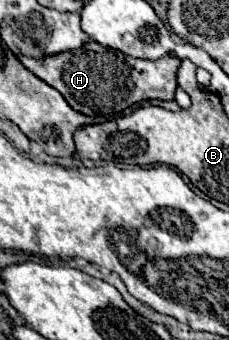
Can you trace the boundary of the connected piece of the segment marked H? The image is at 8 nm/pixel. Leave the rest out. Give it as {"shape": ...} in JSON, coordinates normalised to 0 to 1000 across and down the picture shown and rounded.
{"shape":[[[410,118],[376,124],[332,153],[262,153],[245,165],[201,165],[183,176],[157,176],[140,165],[87,165],[79,176],[210,253],[245,259],[314,324],[376,341],[454,347],[541,341],[559,318],[629,294],[760,294],[777,259],[769,212],[795,182],[760,153],[690,176],[611,176],[541,165],[533,153],[507,153],[489,141],[454,141]]]}

